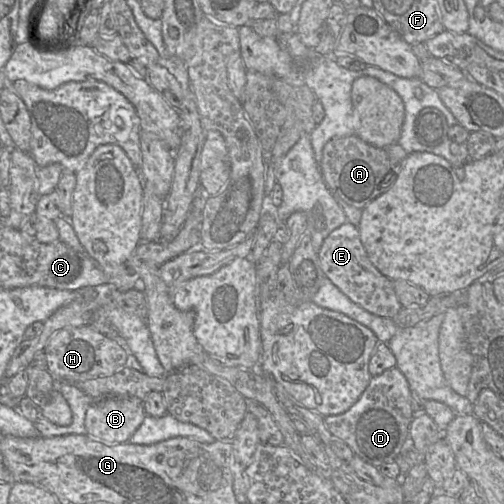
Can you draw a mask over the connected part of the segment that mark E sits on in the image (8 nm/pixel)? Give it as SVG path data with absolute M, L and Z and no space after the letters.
M350 222L333 230L325 238L318 251L318 259L325 276L351 301L366 311L393 319L402 309L393 289L393 281L372 264L361 242L358 228Z

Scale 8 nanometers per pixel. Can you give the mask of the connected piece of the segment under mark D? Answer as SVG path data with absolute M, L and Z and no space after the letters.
M396 367L384 371L378 376L372 376L370 382L358 401L346 412L324 417L327 429L342 440L361 460L379 467L394 462L400 455L405 441L409 438L409 424L416 414L416 403L421 404L413 395L404 374Z

